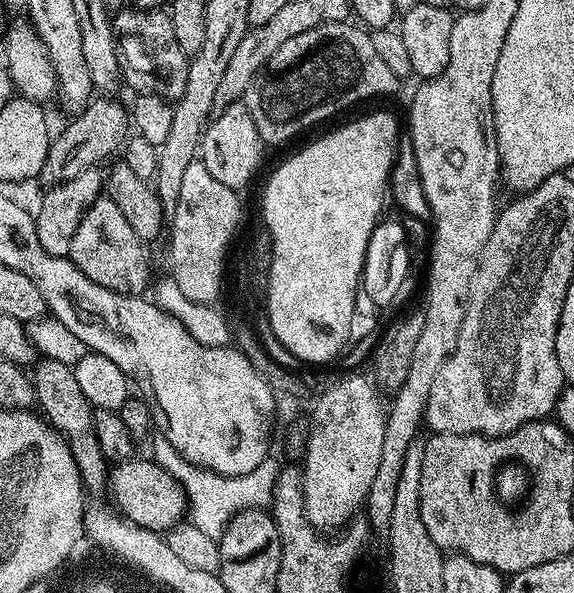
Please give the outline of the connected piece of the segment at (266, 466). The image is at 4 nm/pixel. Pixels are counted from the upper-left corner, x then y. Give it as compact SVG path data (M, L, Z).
M160 439L156 443L153 459L162 469L169 471L169 475L173 475L173 479L177 479L177 483L181 483L181 487L187 492L190 524L216 539L222 537L227 524L243 509L270 506L271 494L275 491L275 480L280 470L278 464L274 465L274 460L268 459L257 463L257 467L249 471L249 475L226 477L185 460L166 439Z

